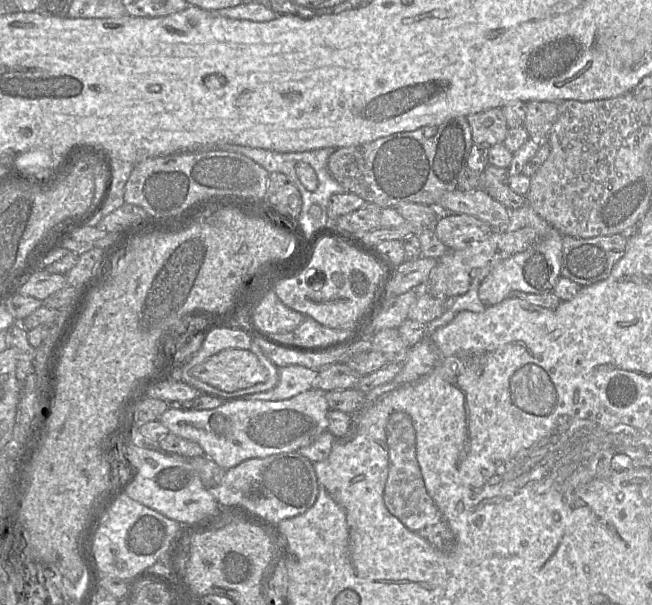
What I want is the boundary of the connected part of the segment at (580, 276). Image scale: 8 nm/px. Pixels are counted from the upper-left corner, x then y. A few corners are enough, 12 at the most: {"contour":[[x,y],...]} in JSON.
{"contour":[[627,234],[563,236],[561,276],[581,287],[605,280]]}

